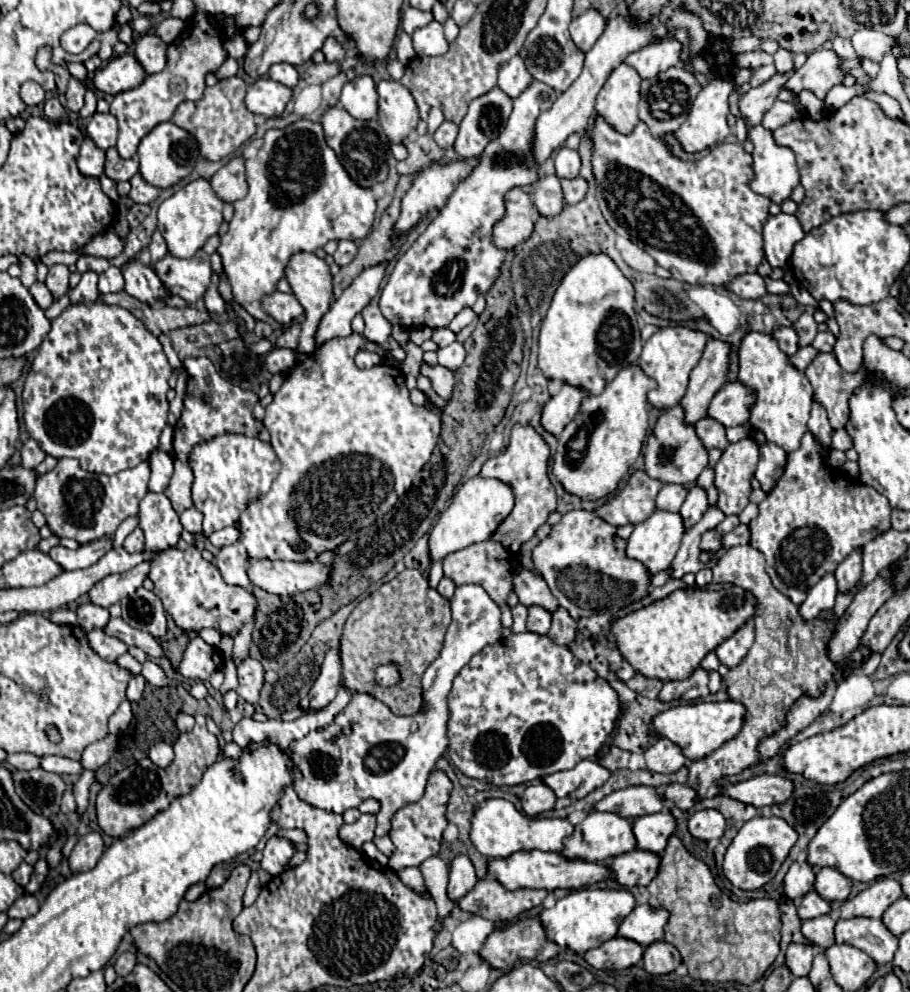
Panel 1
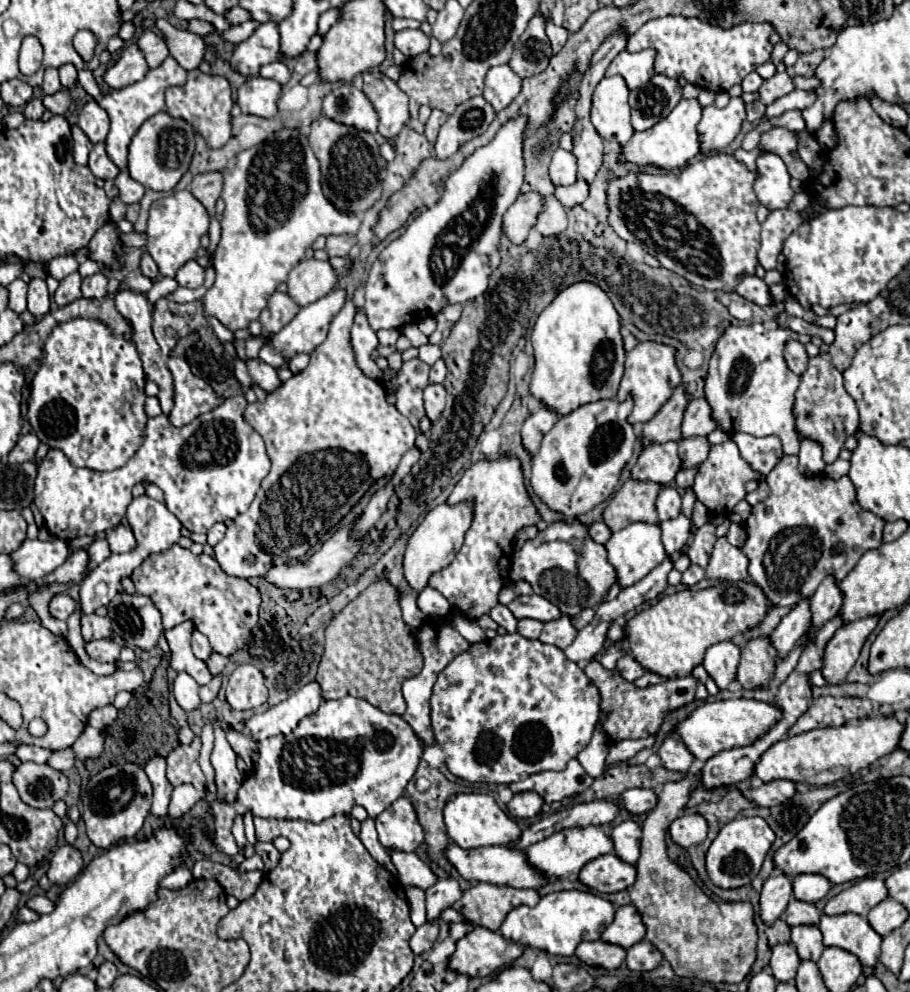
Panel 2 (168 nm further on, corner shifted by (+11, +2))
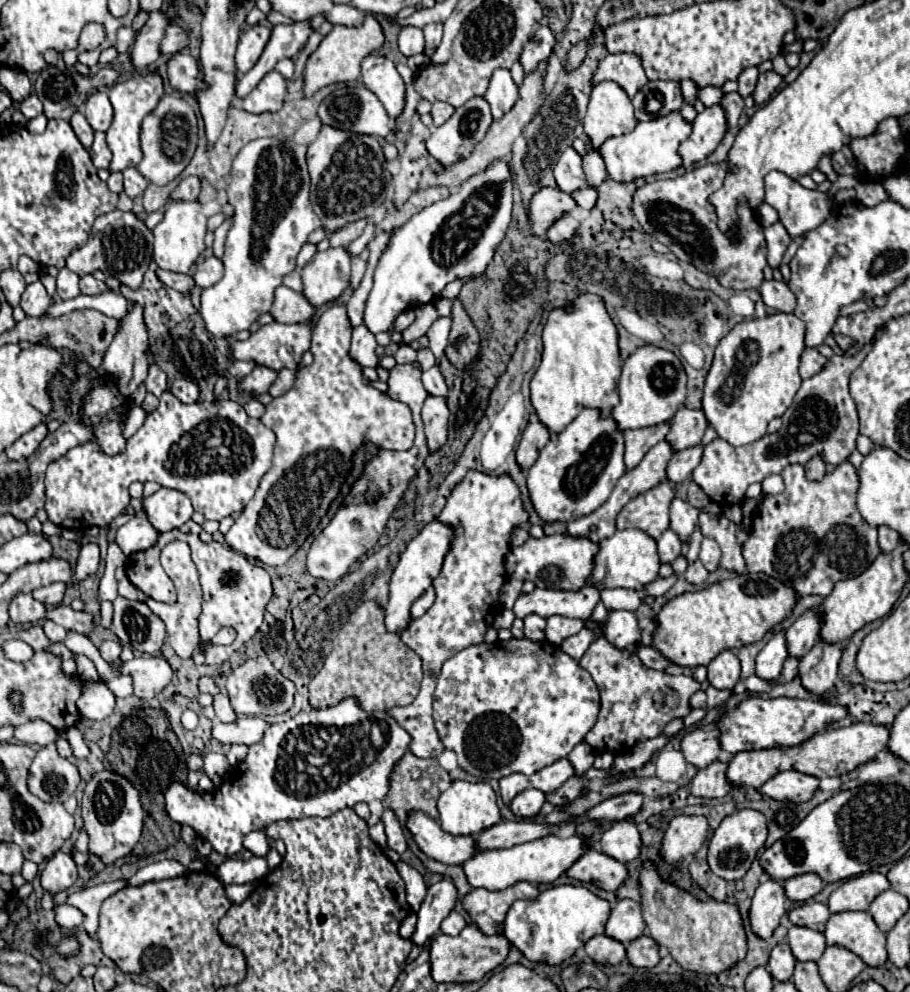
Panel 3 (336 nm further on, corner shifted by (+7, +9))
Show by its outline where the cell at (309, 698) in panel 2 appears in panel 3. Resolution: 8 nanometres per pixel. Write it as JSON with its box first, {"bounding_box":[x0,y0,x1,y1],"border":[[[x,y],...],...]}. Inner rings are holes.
{"bounding_box":[211,716,267,744],"border":[[[243,716],[235,722],[215,722],[211,734],[221,744],[255,744],[267,730],[267,722],[257,716]]]}

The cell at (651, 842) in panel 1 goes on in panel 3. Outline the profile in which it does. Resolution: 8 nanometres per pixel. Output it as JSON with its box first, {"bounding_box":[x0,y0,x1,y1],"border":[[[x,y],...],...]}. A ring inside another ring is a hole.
{"bounding_box":[601,820,641,862],"border":[[[627,820],[615,822],[601,836],[601,852],[619,862],[635,860],[641,852],[641,838],[637,826]]]}

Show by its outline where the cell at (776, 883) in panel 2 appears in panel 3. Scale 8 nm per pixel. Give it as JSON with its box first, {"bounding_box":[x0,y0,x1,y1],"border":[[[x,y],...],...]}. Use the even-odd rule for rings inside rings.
{"bounding_box":[749,880,785,938],"border":[[[767,880],[759,884],[751,898],[749,908],[749,924],[753,934],[759,938],[769,938],[773,930],[781,924],[781,918],[785,916],[785,890],[781,882]]]}

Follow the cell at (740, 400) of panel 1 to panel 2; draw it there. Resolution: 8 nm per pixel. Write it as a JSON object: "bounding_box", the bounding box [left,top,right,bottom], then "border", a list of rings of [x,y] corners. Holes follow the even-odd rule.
{"bounding_box":[683,399,717,437],"border":[[[691,399],[683,417],[683,437],[703,435],[707,437],[717,427],[717,421],[713,421],[713,409],[709,409],[709,403],[703,399]]]}

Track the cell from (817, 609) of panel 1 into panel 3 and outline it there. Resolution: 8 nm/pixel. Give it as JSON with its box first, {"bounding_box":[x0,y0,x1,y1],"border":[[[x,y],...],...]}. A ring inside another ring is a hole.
{"bounding_box":[755,632,787,680],"border":[[[775,632],[767,646],[755,658],[755,674],[761,680],[779,680],[783,672],[783,662],[787,660],[787,646],[785,646],[785,632]]]}

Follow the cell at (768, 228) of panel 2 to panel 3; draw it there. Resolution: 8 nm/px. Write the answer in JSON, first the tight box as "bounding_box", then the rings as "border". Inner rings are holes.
{"bounding_box":[765,222,791,268],"border":[[[775,222],[773,226],[765,228],[765,240],[767,240],[767,260],[771,268],[777,268],[783,260],[783,254],[787,250],[787,246],[791,244],[791,238],[785,230],[785,226],[781,226],[781,222]]]}

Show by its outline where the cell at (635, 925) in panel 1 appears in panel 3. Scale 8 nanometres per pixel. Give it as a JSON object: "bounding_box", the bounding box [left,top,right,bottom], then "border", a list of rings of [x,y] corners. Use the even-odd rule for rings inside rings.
{"bounding_box":[605,900,645,944],"border":[[[619,900],[611,910],[611,916],[605,926],[605,934],[621,944],[629,944],[639,938],[645,930],[645,922],[641,916],[641,904],[633,900]]]}

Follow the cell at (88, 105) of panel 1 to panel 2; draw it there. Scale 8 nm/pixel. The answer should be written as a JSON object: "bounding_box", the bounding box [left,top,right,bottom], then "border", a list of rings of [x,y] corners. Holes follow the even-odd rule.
{"bounding_box":[59,65,77,91],"border":[[[61,65],[59,67],[59,77],[61,77],[61,87],[65,91],[69,91],[77,85],[77,69],[73,65]]]}

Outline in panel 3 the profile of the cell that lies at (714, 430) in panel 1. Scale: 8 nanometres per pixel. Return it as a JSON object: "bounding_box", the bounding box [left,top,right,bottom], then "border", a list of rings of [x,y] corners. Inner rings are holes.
{"bounding_box":[667,446,703,484],"border":[[[693,446],[687,450],[675,452],[669,466],[667,466],[667,480],[675,482],[675,484],[687,480],[691,476],[693,468],[699,464],[701,452],[703,452],[703,446]]]}

